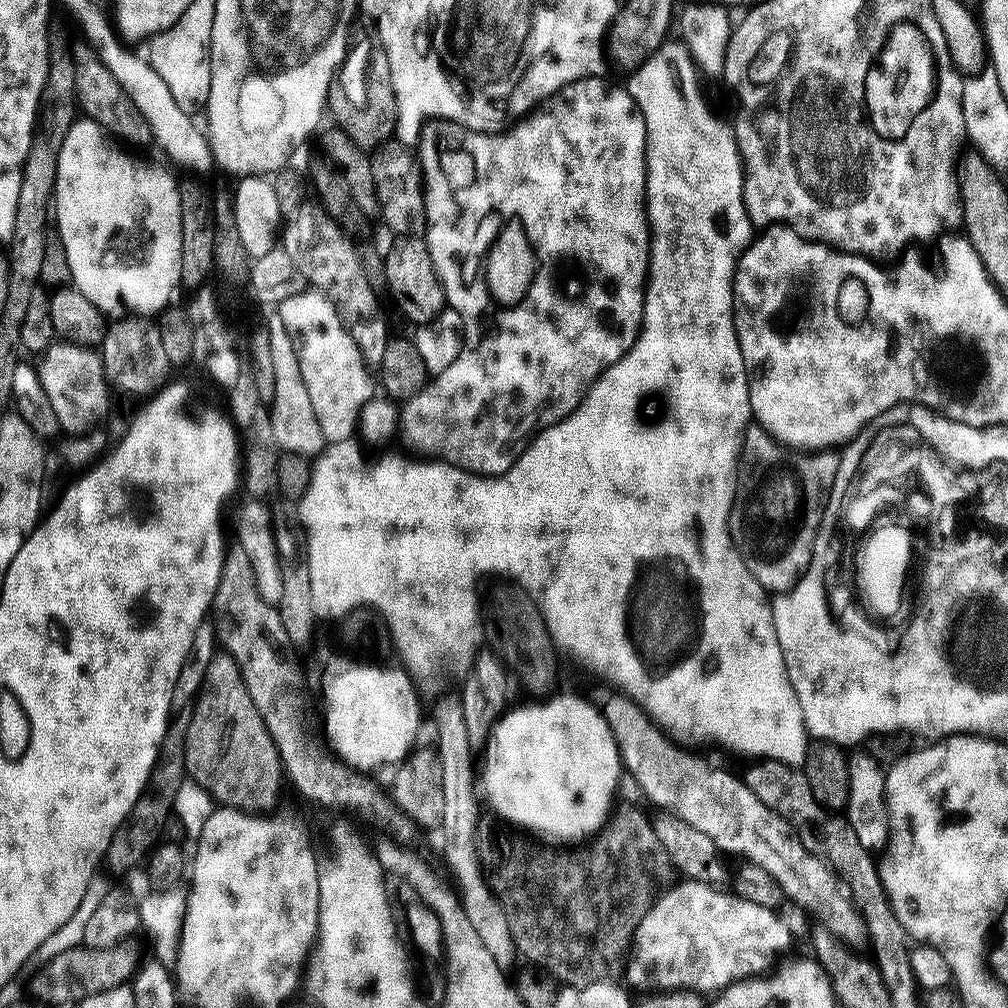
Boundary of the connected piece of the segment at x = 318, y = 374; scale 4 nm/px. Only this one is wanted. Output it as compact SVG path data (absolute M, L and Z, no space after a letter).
M305 290L298 293L296 296L288 297L278 305L278 310L282 314L282 322L286 326L286 330L294 337L298 362L300 363L300 369L302 370L302 382L306 386L306 394L310 394L310 406L314 406L314 418L318 418L318 426L322 430L325 441L331 442L334 440L353 439L354 433L358 428L360 410L364 403L373 399L374 396L374 392L372 392L372 380L374 384L374 378L373 375L371 378L367 368L364 366L364 360L366 361L365 353L360 351L360 347L356 344L355 338L348 333L348 329L344 326L344 321L341 320L339 314L336 312L336 306L333 304L332 299L325 296L324 293L319 290Z

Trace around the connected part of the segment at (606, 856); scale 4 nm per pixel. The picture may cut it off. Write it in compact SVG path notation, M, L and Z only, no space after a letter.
M620 808L613 811L610 815L610 821L612 824L608 824L608 832L604 832L604 836L600 836L600 840L596 840L596 848L592 848L592 852L576 852L576 856L556 856L556 860L534 860L534 864L544 864L548 868L552 868L552 876L556 876L556 880L552 880L552 884L556 884L556 892L552 892L552 898L548 898L548 902L552 900L552 916L548 916L548 930L546 934L544 932L530 932L532 936L536 938L530 938L528 932L522 932L520 938L526 938L526 940L520 940L520 945L516 947L517 953L521 957L524 956L528 959L529 965L535 966L548 973L549 976L555 978L561 985L571 986L573 988L585 988L588 984L593 984L599 980L606 980L615 977L616 971L623 969L626 964L626 957L629 955L632 947L632 941L638 930L638 926L646 914L655 906L657 900L659 900L669 888L673 887L674 879L674 865L670 857L668 857L667 850L662 846L662 842L658 842L658 834L652 828L652 820L646 818L636 808Z

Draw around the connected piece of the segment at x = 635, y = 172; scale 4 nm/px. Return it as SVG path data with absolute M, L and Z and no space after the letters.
M577 78L565 83L543 107L525 115L521 124L514 125L509 132L504 132L493 140L478 141L472 152L452 152L452 140L448 137L454 130L451 120L429 119L419 132L418 163L424 186L426 239L430 258L444 287L447 307L453 308L464 323L464 348L458 354L460 468L475 476L501 476L503 472L510 470L529 438L535 436L540 429L549 428L551 424L566 419L579 406L592 383L631 350L632 343L640 333L640 325L644 323L644 290L648 279L650 251L650 229L646 211L648 135L644 116L627 87L607 88L604 82L600 78Z

